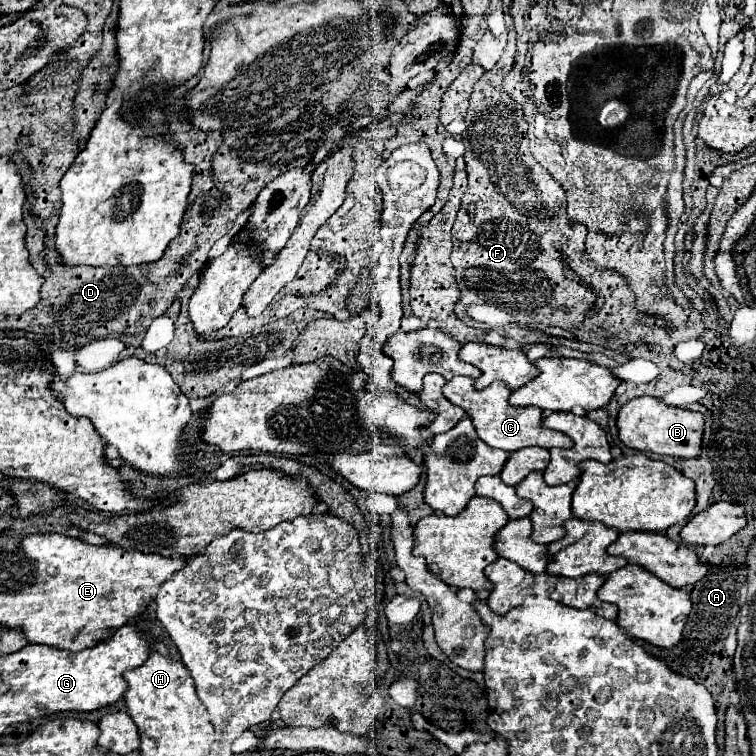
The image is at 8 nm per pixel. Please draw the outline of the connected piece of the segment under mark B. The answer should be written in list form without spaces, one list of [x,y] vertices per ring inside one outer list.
[[[637,397],[621,407],[617,417],[617,429],[621,443],[631,449],[673,457],[697,457],[701,451],[703,415],[689,409],[669,407],[655,397]]]

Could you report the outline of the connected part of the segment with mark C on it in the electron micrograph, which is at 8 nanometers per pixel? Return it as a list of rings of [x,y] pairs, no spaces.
[[[453,377],[451,381],[445,383],[443,395],[451,403],[465,409],[465,413],[473,419],[477,435],[489,447],[497,447],[497,449],[511,453],[511,451],[517,451],[517,449],[523,449],[523,447],[529,447],[529,445],[537,445],[537,447],[543,447],[543,449],[553,449],[553,447],[569,449],[573,445],[573,441],[567,435],[541,427],[543,411],[539,407],[513,407],[513,405],[509,405],[511,391],[501,381],[495,381],[495,385],[483,389],[483,391],[475,391],[473,379]]]

